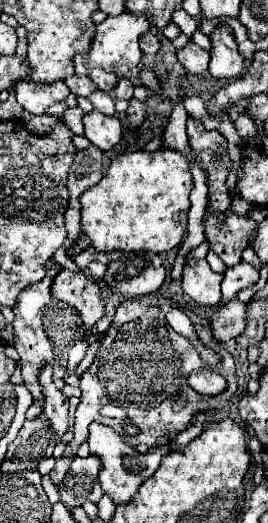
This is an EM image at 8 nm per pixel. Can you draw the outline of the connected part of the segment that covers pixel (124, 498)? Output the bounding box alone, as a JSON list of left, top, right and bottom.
[89,423,171,505]

